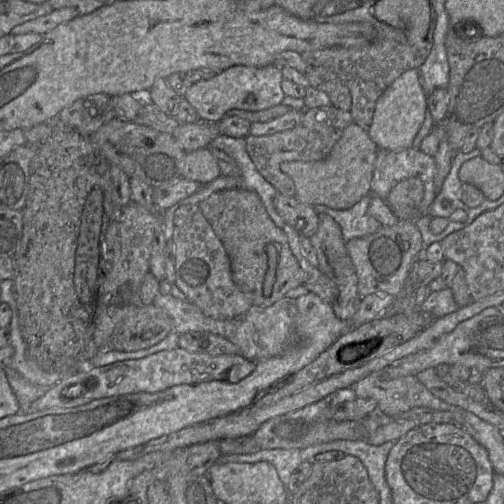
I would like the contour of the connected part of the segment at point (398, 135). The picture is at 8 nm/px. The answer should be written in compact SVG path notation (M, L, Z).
M409 69L401 74L376 101L368 134L378 148L402 150L411 148L428 110L428 96L420 83L420 71Z

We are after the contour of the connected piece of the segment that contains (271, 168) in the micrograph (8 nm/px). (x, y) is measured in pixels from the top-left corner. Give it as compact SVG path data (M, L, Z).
M332 104L304 109L302 120L292 129L272 135L248 135L245 138L246 149L257 170L279 193L294 196L294 182L290 176L281 171L281 164L288 161L319 161L326 158L342 136L345 128L352 122L350 111L341 110Z

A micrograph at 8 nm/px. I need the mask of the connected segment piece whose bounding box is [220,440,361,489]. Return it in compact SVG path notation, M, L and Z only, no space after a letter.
M335 440L298 449L267 449L252 454L221 455L220 460L227 463L257 463L265 461L276 469L279 479L287 489L289 480L297 467L305 461L313 461L316 455L328 451L332 443L361 443L361 440Z

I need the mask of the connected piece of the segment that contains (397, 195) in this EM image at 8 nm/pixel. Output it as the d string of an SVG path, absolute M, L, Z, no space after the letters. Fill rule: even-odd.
M419 177L398 182L385 198L385 202L399 220L416 221L420 218L418 206L423 199L424 183Z

